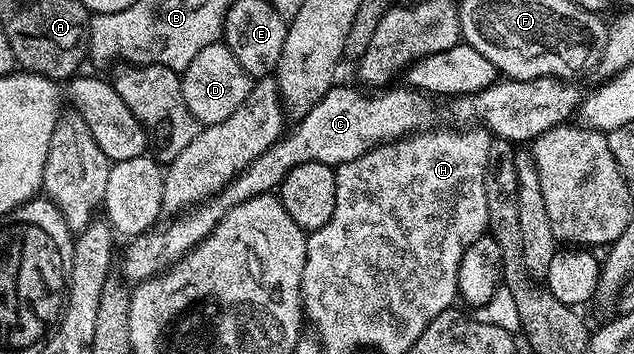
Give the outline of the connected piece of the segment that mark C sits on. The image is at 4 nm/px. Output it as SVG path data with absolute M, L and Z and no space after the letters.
M335 84L324 95L324 99L320 99L320 103L316 103L316 107L312 107L312 111L308 111L308 115L304 115L293 126L291 133L289 130L276 143L272 143L268 151L252 159L252 163L248 163L248 167L244 167L244 171L233 177L219 193L169 218L174 224L174 253L181 253L185 257L213 231L224 215L228 215L228 211L232 211L232 207L240 207L240 203L265 193L273 194L288 171L292 171L292 167L300 167L300 163L324 163L337 167L352 159L360 159L360 155L377 145L401 141L435 124L434 109L427 96L409 87L394 88L363 91L361 88L353 89L350 85Z

